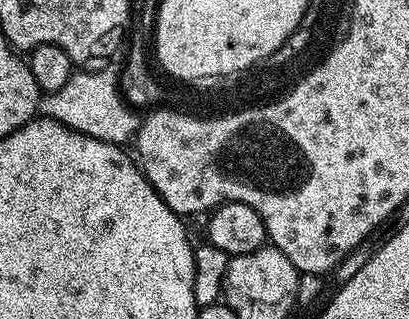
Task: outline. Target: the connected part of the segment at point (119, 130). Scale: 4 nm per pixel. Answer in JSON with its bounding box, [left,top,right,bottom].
[38,69,140,146]

